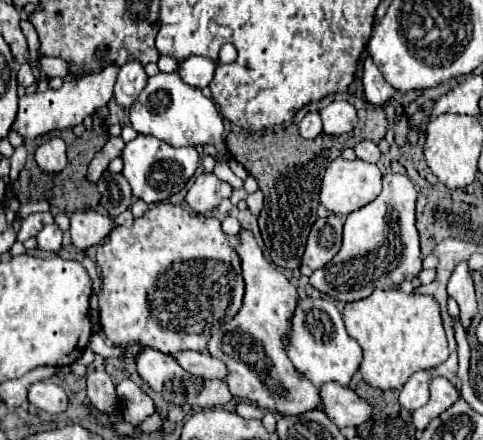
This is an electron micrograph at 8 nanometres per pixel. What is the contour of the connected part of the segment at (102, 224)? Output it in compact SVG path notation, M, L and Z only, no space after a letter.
M82 210L74 212L70 218L70 234L72 234L72 244L78 250L86 250L90 246L100 244L116 226L132 226L134 218L132 212L126 210L124 214L110 218L104 216L96 210Z

